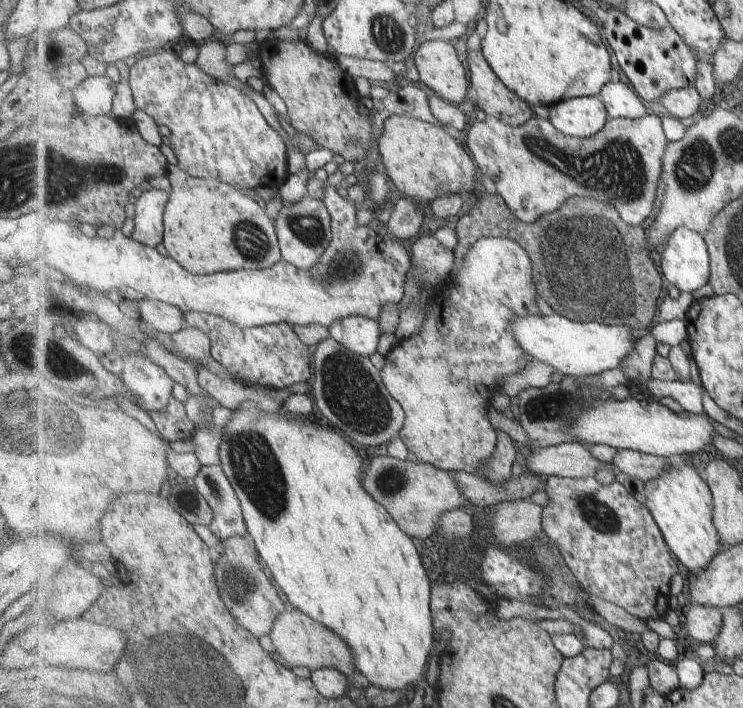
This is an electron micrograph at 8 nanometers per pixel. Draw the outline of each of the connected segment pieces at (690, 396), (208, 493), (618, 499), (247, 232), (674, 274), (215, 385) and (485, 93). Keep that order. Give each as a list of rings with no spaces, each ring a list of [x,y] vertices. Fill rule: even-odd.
[[[652,378],[647,384],[651,398],[674,398],[680,406],[689,413],[703,414],[703,390],[702,381],[691,379],[690,381],[662,381]]]
[[[221,465],[202,466],[194,484],[213,510],[209,529],[221,542],[233,536],[245,537],[249,534],[242,502]]]
[[[551,475],[547,477],[543,492],[550,499],[550,503],[544,508],[544,534],[549,535],[559,545],[566,561],[570,564],[571,570],[576,574],[584,590],[593,597],[599,597],[624,608],[633,616],[637,616],[637,618],[643,620],[651,620],[651,618],[663,620],[667,610],[671,608],[669,582],[679,572],[679,562],[671,554],[672,550],[667,544],[666,538],[663,536],[662,530],[659,528],[658,522],[655,520],[654,514],[649,510],[649,507],[645,503],[639,502],[623,484],[614,481],[610,485],[603,485],[599,484],[599,480],[595,480],[594,477],[574,479],[573,477]]]
[[[171,166],[169,178],[173,182],[173,192],[164,212],[164,241],[168,254],[181,266],[196,275],[210,275],[225,271],[261,270],[271,268],[283,260],[282,247],[275,222],[267,216],[247,189],[226,183],[221,179],[207,176],[195,177],[181,166]]]
[[[685,225],[677,227],[668,238],[660,254],[660,268],[664,278],[682,293],[694,293],[710,282],[712,264],[705,234]]]
[[[204,367],[197,368],[198,385],[219,405],[234,411],[248,397],[243,384],[209,372]]]
[[[482,48],[467,50],[470,83],[476,90],[476,104],[489,117],[511,126],[521,126],[533,118],[530,104],[512,91],[494,71]]]

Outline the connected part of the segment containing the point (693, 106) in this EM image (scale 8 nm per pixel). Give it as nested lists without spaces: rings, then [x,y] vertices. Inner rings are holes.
[[[695,85],[671,89],[665,92],[658,101],[666,109],[667,114],[677,118],[687,118],[697,114],[697,111],[706,110],[701,93]]]

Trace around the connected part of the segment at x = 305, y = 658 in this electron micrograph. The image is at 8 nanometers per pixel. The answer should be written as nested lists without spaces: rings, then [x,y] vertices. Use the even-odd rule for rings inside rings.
[[[299,609],[292,612],[283,611],[276,619],[270,636],[276,652],[291,667],[305,666],[311,672],[333,667],[346,675],[355,674],[354,650],[351,650],[349,643],[339,634],[335,634],[328,626]]]

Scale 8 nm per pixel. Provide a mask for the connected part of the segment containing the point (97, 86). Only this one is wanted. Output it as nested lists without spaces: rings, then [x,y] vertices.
[[[88,75],[86,79],[73,90],[78,111],[83,111],[91,115],[110,114],[114,110],[114,102],[116,100],[116,94],[118,93],[117,88],[119,88],[119,82],[113,82],[111,76]]]

